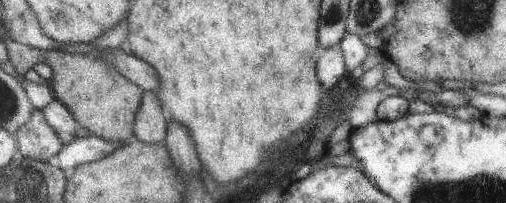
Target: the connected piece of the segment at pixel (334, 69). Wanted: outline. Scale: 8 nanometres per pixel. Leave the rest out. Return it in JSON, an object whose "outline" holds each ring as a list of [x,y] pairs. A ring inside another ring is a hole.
{"outline":[[[333,44],[328,48],[319,48],[315,76],[319,78],[319,84],[326,92],[330,92],[333,85],[337,84],[342,77],[347,76],[345,60],[338,44]]]}

